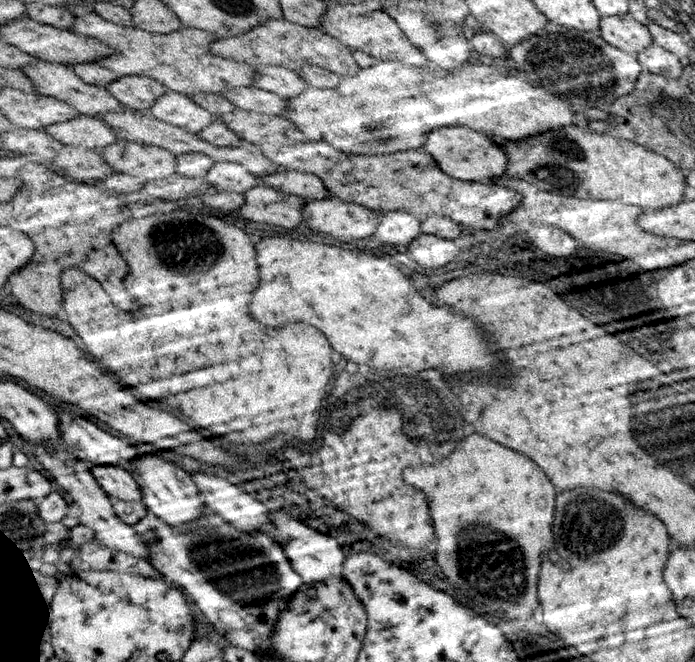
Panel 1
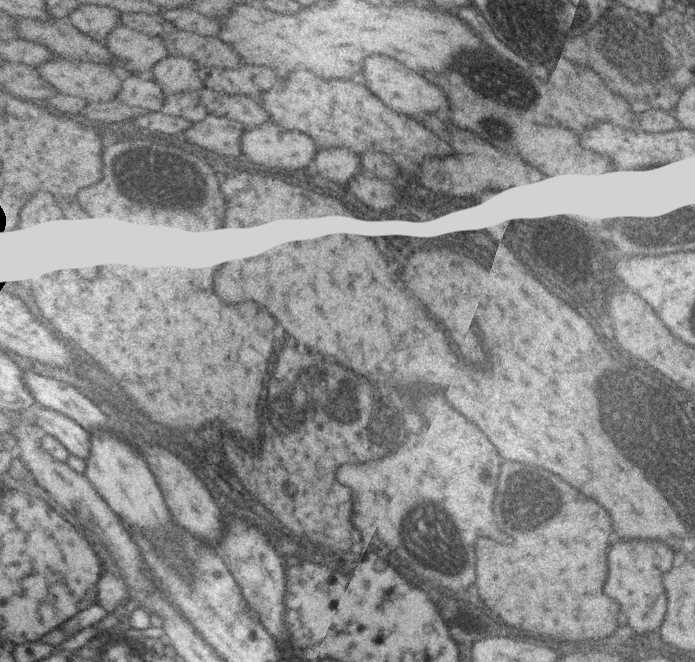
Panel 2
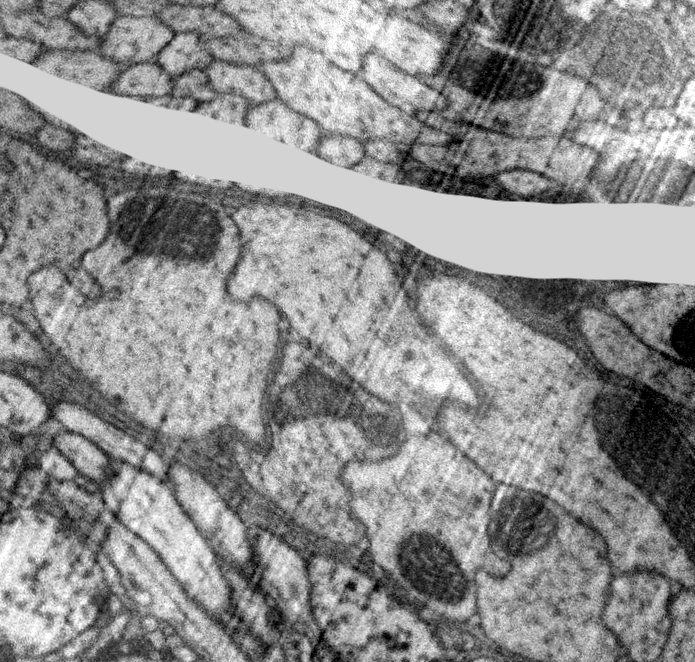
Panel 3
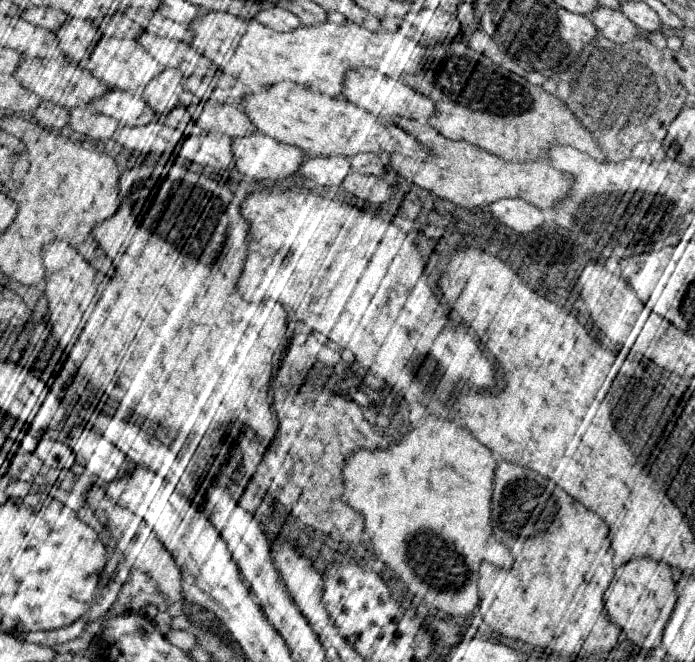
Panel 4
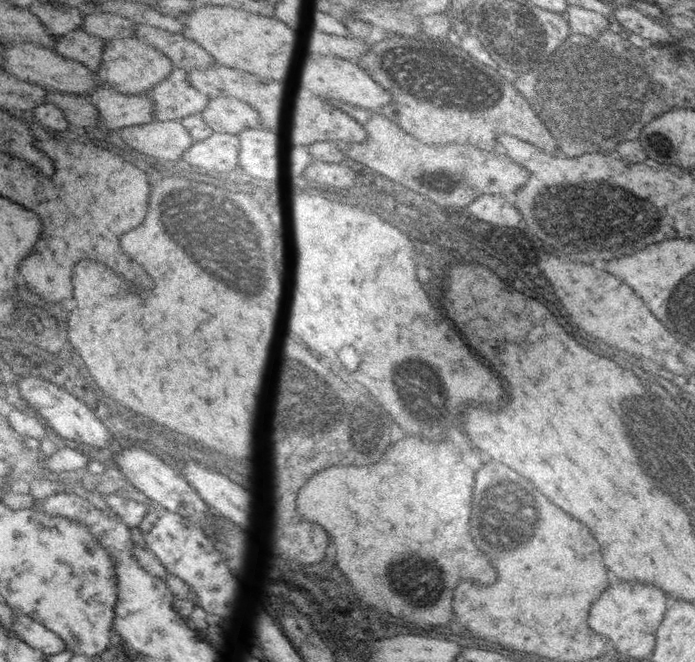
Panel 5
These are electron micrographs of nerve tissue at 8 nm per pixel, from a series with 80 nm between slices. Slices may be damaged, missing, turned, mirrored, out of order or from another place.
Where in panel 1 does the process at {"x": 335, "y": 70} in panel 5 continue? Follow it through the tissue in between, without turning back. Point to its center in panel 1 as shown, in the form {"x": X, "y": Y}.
{"x": 464, "y": 154}

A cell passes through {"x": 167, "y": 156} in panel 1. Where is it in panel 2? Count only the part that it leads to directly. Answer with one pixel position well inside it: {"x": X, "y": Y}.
{"x": 95, "y": 82}

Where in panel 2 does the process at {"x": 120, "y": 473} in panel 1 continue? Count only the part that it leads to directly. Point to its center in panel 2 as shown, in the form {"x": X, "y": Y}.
{"x": 76, "y": 438}

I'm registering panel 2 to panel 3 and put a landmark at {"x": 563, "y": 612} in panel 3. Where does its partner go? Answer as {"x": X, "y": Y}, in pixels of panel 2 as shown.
{"x": 562, "y": 586}

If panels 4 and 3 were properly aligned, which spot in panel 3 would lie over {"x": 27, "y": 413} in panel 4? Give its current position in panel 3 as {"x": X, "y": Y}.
{"x": 24, "y": 425}

